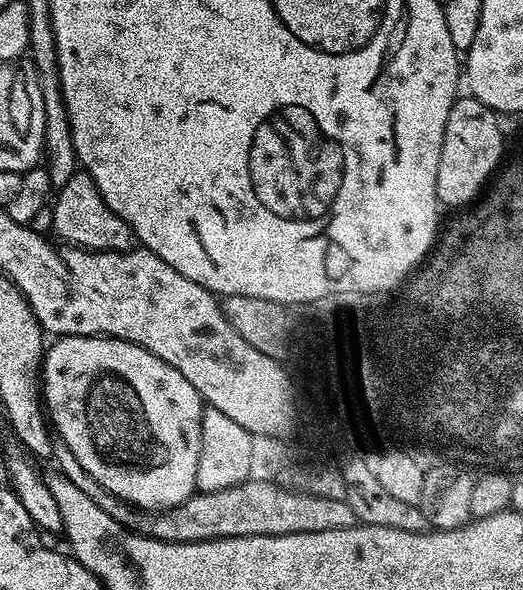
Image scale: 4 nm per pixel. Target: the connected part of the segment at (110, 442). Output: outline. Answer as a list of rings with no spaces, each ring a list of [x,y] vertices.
[[[61,335],[55,340],[56,343],[47,348],[42,356],[42,403],[46,408],[47,418],[54,428],[55,434],[78,457],[78,465],[98,481],[110,493],[114,493],[120,499],[126,500],[134,507],[149,513],[168,511],[171,507],[177,507],[185,503],[189,497],[197,494],[196,474],[198,473],[198,453],[200,452],[200,422],[204,407],[198,392],[178,369],[166,365],[154,353],[146,348],[139,347],[137,343],[127,343],[124,339],[110,339],[102,335]]]

